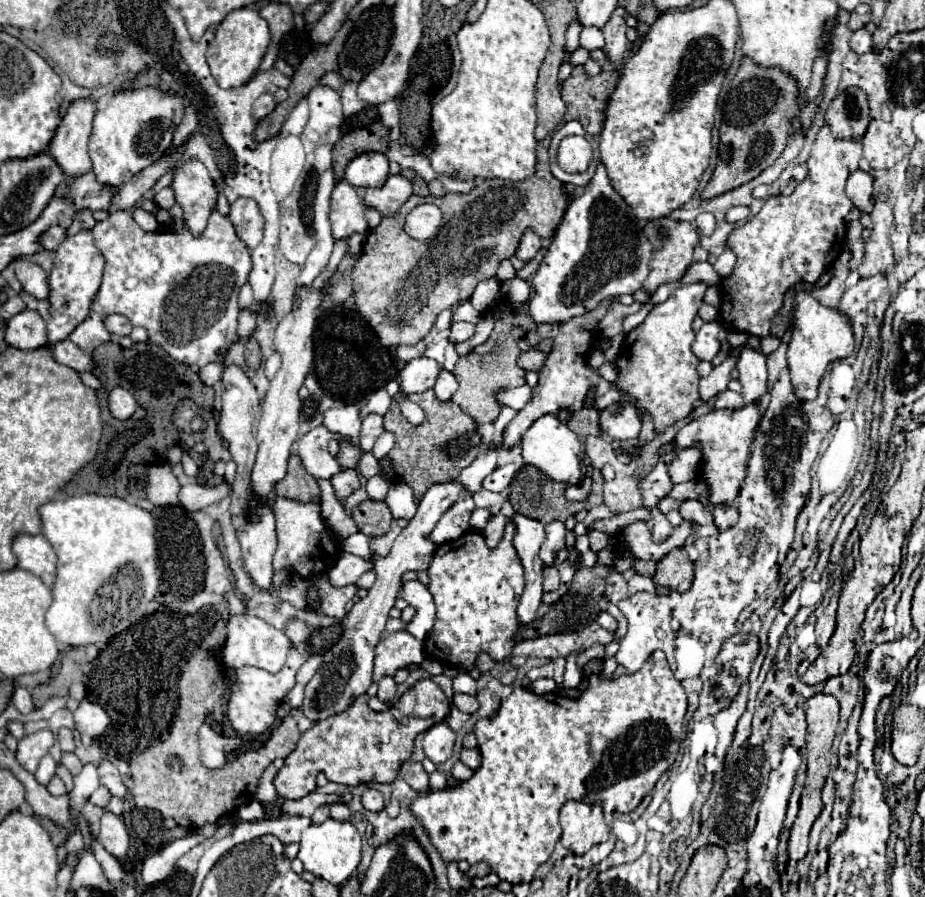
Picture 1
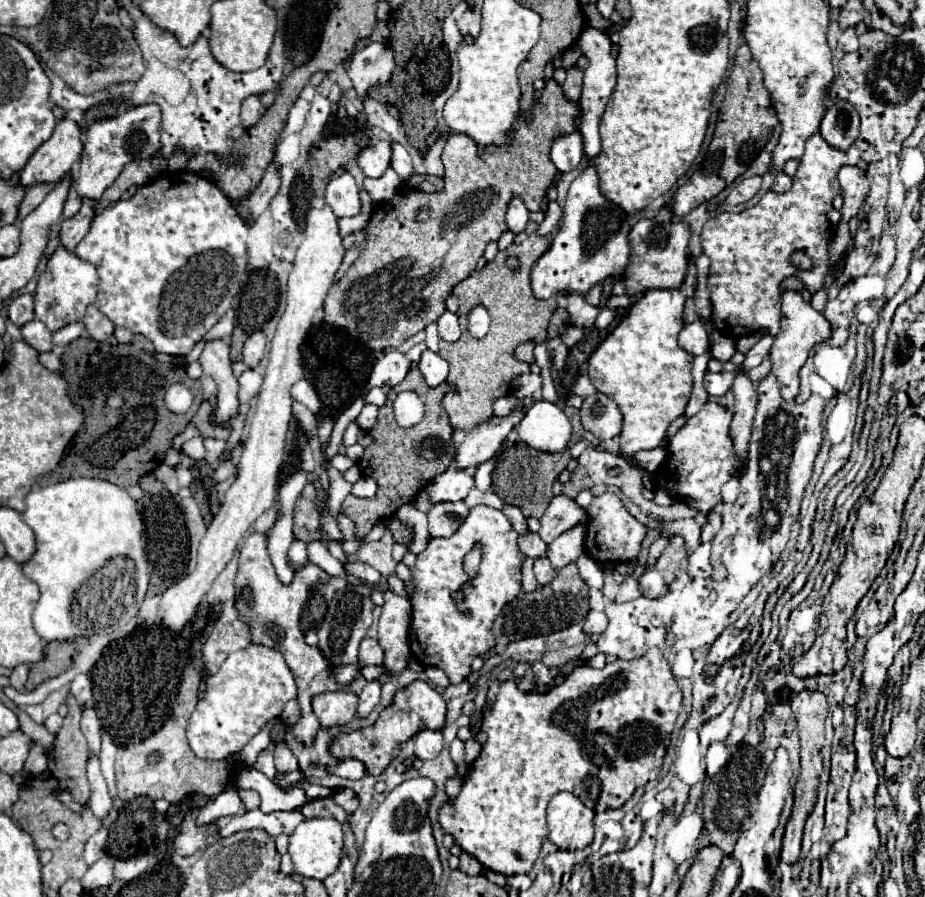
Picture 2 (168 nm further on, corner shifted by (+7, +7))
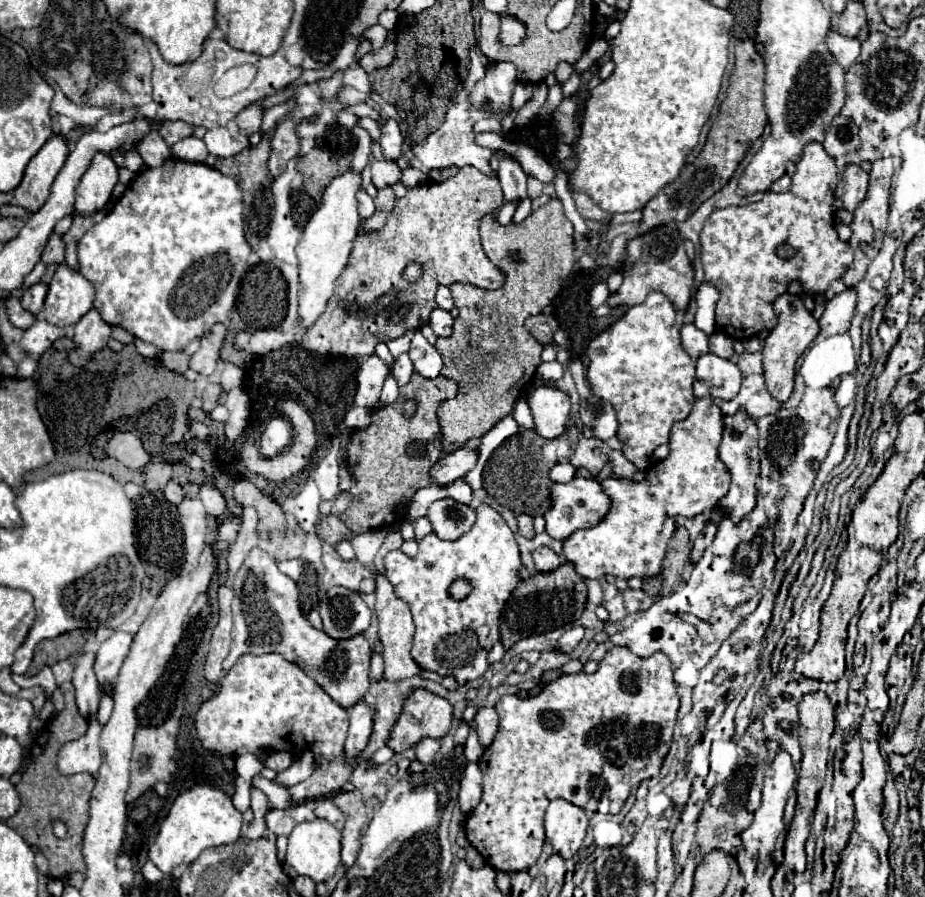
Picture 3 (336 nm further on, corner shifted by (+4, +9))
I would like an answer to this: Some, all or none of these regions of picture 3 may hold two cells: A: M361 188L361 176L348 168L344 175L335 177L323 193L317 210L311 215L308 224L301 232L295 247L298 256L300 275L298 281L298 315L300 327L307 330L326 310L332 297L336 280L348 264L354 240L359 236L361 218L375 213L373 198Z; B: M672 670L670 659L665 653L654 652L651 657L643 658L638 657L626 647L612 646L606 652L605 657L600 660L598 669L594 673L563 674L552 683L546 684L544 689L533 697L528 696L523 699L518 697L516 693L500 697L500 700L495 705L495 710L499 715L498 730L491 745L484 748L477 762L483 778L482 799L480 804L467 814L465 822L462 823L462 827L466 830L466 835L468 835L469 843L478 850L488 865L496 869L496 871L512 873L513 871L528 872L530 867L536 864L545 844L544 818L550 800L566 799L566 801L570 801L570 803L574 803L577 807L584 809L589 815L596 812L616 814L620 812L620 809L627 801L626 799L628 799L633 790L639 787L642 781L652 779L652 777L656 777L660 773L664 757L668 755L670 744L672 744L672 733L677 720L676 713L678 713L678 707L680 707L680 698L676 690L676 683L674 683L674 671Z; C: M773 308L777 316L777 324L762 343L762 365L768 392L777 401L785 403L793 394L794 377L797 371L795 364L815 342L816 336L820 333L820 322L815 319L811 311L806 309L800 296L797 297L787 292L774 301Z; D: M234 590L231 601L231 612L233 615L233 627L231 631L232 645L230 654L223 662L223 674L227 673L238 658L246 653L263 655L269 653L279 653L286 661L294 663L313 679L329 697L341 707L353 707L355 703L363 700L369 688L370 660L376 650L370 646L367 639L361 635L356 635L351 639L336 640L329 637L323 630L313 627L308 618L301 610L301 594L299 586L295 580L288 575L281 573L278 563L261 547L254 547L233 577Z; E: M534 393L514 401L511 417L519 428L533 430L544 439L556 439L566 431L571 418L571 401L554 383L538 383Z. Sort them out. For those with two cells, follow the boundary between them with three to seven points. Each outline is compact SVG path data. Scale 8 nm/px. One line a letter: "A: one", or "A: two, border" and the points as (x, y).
A: two, border (361, 188), (354, 196), (357, 212), (361, 217)
B: one
C: one
D: one
E: two, border (526, 397), (525, 399), (533, 420), (533, 429)

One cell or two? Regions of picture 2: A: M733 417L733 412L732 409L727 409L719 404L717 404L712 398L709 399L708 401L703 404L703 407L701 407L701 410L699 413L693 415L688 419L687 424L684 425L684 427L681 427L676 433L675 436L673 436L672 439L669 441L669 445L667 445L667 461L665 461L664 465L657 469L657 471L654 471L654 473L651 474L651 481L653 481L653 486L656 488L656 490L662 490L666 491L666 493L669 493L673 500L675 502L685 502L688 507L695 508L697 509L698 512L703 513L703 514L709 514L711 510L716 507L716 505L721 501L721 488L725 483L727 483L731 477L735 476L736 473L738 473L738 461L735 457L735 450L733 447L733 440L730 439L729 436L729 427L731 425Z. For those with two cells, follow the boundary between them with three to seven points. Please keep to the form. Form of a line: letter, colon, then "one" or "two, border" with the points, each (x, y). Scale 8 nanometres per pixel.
A: one

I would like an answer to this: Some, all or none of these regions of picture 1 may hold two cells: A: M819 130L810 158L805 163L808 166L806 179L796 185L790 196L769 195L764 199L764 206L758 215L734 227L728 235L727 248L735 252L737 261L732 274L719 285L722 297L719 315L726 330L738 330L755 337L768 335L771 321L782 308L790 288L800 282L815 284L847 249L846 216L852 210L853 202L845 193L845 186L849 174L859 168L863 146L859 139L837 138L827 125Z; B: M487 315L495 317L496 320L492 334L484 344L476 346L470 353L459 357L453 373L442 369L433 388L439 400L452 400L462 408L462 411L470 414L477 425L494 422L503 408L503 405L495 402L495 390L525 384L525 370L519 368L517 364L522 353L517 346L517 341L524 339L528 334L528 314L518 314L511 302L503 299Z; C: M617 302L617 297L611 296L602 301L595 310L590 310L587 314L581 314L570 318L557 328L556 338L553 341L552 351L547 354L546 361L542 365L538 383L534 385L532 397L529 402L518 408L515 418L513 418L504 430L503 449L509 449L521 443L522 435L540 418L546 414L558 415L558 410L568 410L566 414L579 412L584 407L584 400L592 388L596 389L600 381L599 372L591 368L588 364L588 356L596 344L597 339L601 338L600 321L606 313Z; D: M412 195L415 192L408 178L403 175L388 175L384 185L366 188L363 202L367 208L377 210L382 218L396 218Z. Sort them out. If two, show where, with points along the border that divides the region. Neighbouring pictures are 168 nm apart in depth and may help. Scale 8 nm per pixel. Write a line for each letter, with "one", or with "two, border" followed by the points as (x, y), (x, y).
A: one
B: two, border (453, 373), (458, 387), (451, 396), (451, 399)
C: one
D: one

